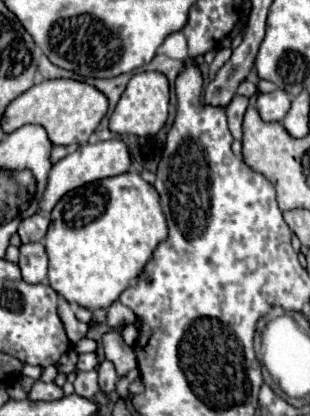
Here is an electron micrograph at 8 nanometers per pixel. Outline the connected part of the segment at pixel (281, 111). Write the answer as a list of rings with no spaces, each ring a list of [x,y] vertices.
[[[280,90],[272,94],[260,94],[256,100],[256,110],[264,122],[280,122],[290,110],[290,98]]]

